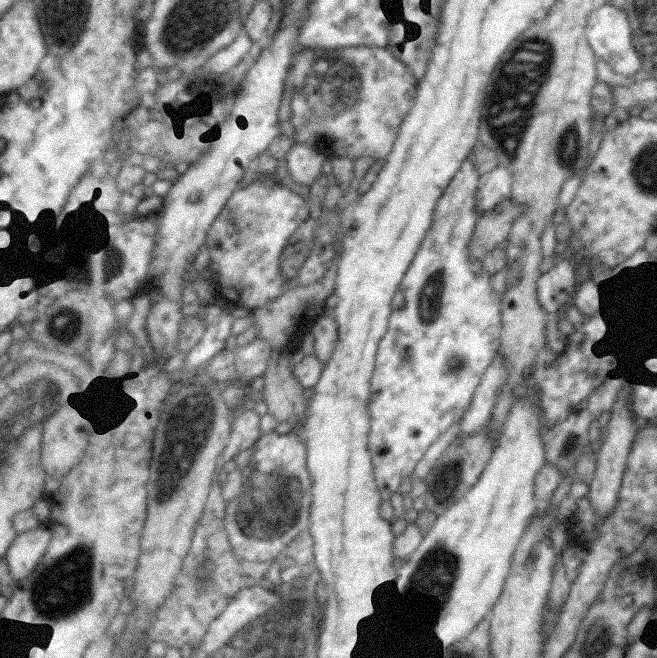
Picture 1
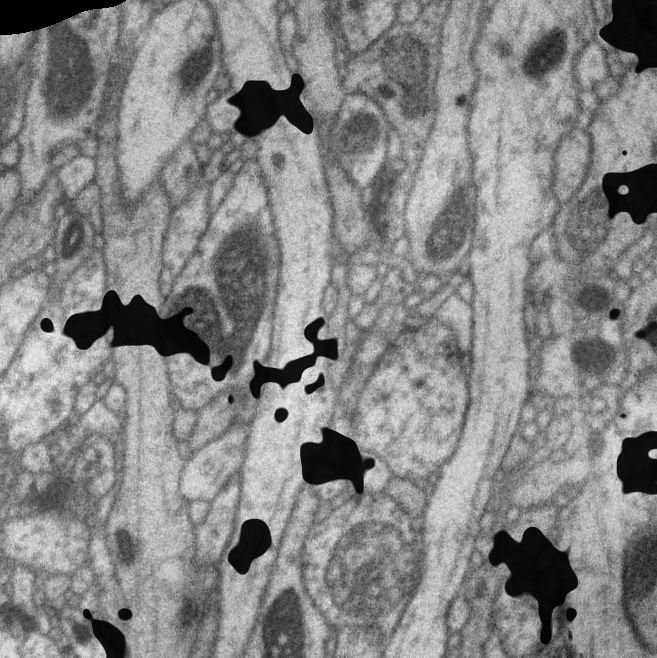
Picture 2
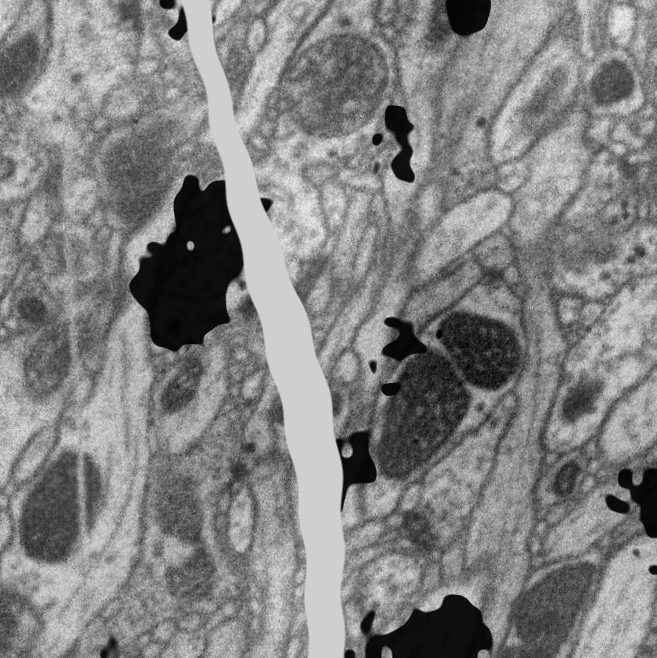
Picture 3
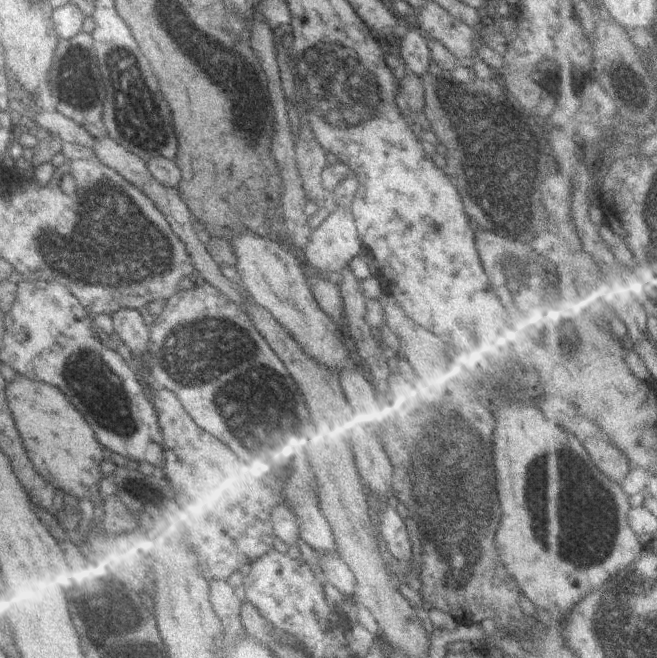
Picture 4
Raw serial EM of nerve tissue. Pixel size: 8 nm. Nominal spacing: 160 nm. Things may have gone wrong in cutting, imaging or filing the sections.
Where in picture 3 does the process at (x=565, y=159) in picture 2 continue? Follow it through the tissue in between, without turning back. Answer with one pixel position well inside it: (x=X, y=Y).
(x=34, y=454)

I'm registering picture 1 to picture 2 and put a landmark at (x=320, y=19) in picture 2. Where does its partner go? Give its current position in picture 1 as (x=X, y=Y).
(x=281, y=635)

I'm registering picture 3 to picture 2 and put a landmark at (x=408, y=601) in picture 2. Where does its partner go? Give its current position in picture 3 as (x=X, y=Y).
(x=303, y=46)

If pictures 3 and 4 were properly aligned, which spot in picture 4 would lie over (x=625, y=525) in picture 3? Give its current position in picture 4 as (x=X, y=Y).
(x=45, y=523)

